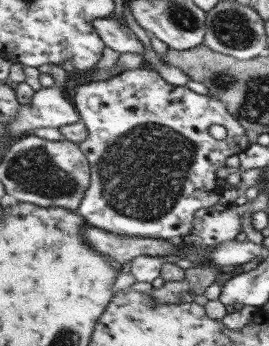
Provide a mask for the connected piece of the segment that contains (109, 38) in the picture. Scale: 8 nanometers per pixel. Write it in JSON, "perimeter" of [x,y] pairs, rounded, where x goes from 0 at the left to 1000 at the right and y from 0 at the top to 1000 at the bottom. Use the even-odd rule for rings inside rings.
{"perimeter":[[[364,52],[342,61],[342,75],[394,136],[409,136],[439,153],[476,150],[532,159],[528,127],[513,121],[472,72],[461,75],[416,52]]]}

